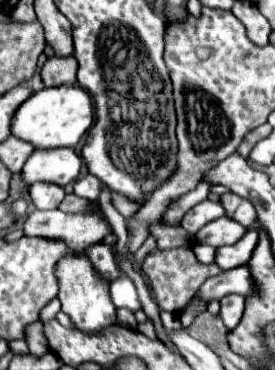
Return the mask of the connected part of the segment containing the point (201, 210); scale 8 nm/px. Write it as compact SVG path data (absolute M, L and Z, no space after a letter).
M207 199L207 201L197 203L193 209L189 209L189 211L185 213L181 225L183 225L189 233L195 235L205 223L209 223L209 221L221 217L221 215L225 215L225 209L221 207L221 203L213 203L213 201Z

